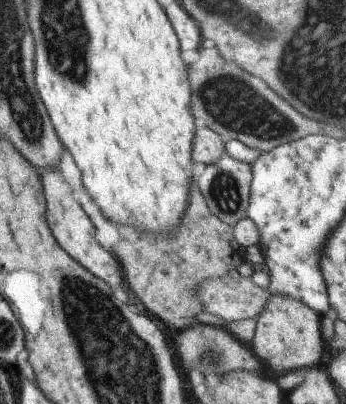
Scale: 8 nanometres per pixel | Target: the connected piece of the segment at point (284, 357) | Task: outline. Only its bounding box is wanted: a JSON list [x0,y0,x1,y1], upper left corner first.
[251,294,322,374]

